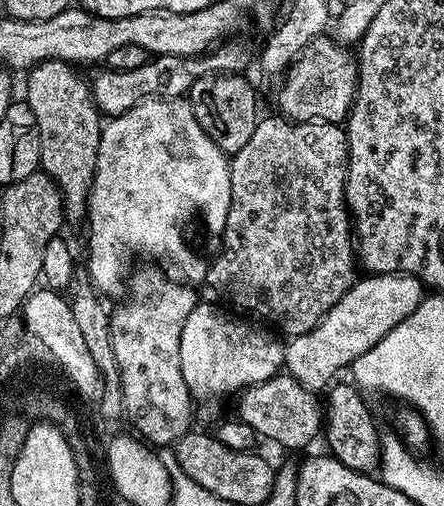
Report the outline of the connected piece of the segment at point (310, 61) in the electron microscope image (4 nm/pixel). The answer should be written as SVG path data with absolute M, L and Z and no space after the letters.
M321 35L312 37L306 47L292 62L292 65L283 74L284 82L276 93L276 105L281 114L289 121L329 121L332 125L347 122L348 113L352 104L356 102L356 85L360 82L360 62L357 54L352 53L347 44L341 43L335 36Z

